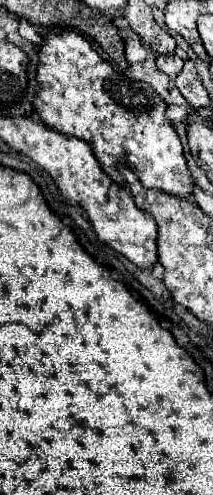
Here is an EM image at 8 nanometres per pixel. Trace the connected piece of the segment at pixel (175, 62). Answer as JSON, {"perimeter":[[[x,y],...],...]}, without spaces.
{"perimeter":[[[159,55],[157,57],[157,69],[167,73],[169,77],[177,77],[177,73],[183,69],[183,59],[179,55]]]}

